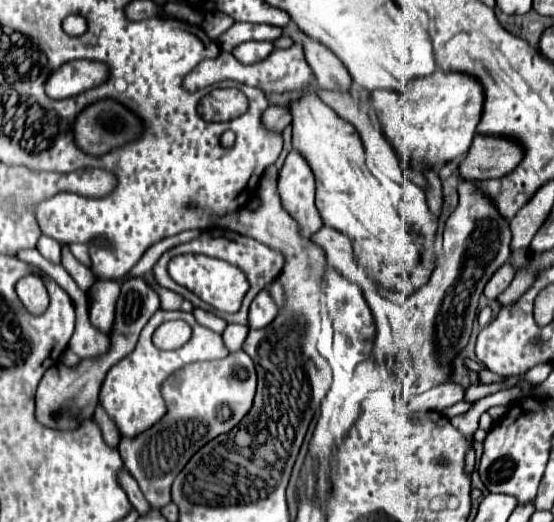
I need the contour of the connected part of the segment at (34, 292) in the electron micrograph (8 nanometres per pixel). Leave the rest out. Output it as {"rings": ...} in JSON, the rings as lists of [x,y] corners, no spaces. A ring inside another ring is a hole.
{"rings":[[[28,274],[28,276],[20,278],[16,284],[16,292],[30,314],[38,316],[48,308],[48,290],[40,276]]]}

